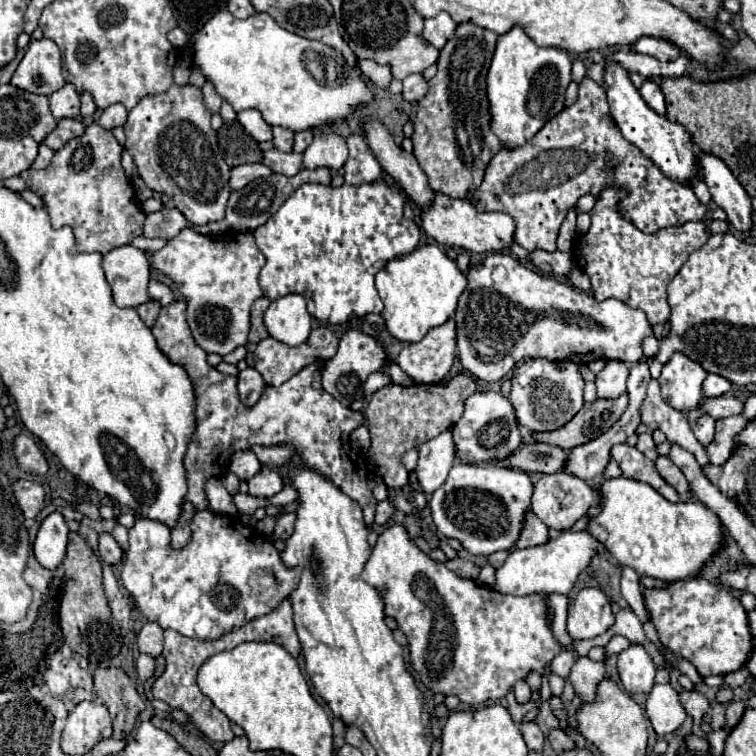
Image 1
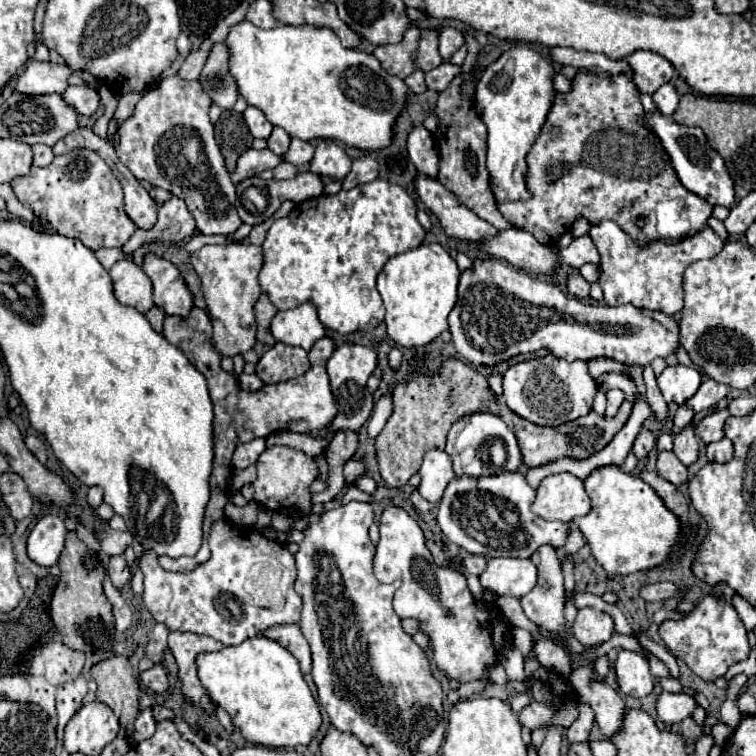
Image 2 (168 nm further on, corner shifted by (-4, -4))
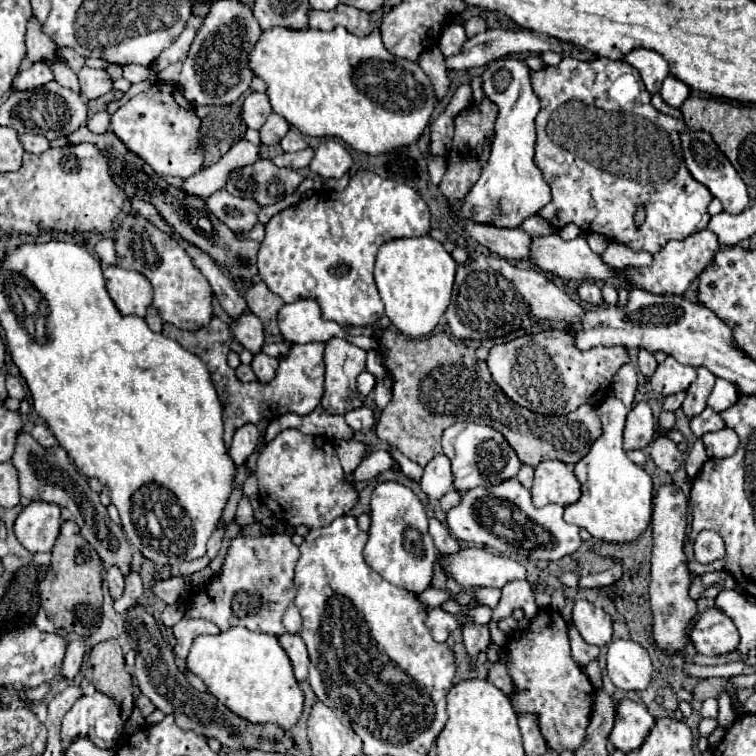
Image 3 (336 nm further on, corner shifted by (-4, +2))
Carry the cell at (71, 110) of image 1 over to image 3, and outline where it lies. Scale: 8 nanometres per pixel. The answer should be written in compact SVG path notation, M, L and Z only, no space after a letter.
M81 68L77 72L79 86L81 86L81 96L85 100L95 100L107 92L111 92L111 78L107 76L105 70L95 70L95 68Z

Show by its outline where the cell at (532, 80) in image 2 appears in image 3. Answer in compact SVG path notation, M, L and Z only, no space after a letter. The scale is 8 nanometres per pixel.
M499 58L485 66L481 74L483 94L497 106L495 138L491 156L481 178L463 200L463 216L503 228L517 228L527 216L537 214L549 200L551 190L533 164L535 148L535 116L539 114L539 98L531 86L531 68L519 58Z

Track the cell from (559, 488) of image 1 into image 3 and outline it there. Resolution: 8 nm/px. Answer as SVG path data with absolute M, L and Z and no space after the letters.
M543 462L535 468L535 480L531 488L533 504L537 508L547 504L569 506L581 496L581 484L575 478L571 466L563 462Z

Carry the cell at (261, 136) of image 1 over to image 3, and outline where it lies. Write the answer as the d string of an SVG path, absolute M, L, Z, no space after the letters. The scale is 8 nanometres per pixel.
M251 92L245 102L243 102L243 120L249 128L259 130L267 116L271 114L271 106L269 106L269 98L265 94L259 92Z

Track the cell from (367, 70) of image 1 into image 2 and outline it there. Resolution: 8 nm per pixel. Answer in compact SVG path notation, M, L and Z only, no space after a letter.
M409 26L399 42L377 46L373 54L375 58L379 58L379 62L387 72L399 78L407 78L417 68L413 52L419 46L419 38L421 38L421 26Z

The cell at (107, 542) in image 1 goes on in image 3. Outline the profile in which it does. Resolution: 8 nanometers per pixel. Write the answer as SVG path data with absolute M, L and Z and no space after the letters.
M111 566L107 570L107 584L109 584L109 592L111 592L113 600L117 600L121 596L121 592L123 592L123 574L121 574L119 568Z

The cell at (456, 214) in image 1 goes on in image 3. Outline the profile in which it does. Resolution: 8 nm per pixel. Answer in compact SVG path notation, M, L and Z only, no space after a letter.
M583 232L581 236L577 236L575 240L563 240L559 234L551 234L551 236L537 236L531 238L531 248L529 248L529 260L543 272L551 272L557 274L565 280L587 280L587 278L595 278L595 280L605 280L607 276L621 274L623 270L613 270L607 264L601 262L601 258L597 254L591 252L589 244L587 244L587 234Z

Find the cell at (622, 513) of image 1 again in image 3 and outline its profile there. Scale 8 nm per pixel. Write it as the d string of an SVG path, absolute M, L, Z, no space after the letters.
M607 398L599 406L603 436L595 440L589 454L575 464L575 476L581 482L581 498L565 508L565 520L585 528L593 538L613 544L637 542L651 524L651 476L633 464L623 450L623 424L627 408L617 398Z

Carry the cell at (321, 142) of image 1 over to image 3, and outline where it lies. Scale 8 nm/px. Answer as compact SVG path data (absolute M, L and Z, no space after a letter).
M323 140L317 146L309 168L323 178L341 178L351 168L351 164L353 164L351 154L345 150L341 142Z

